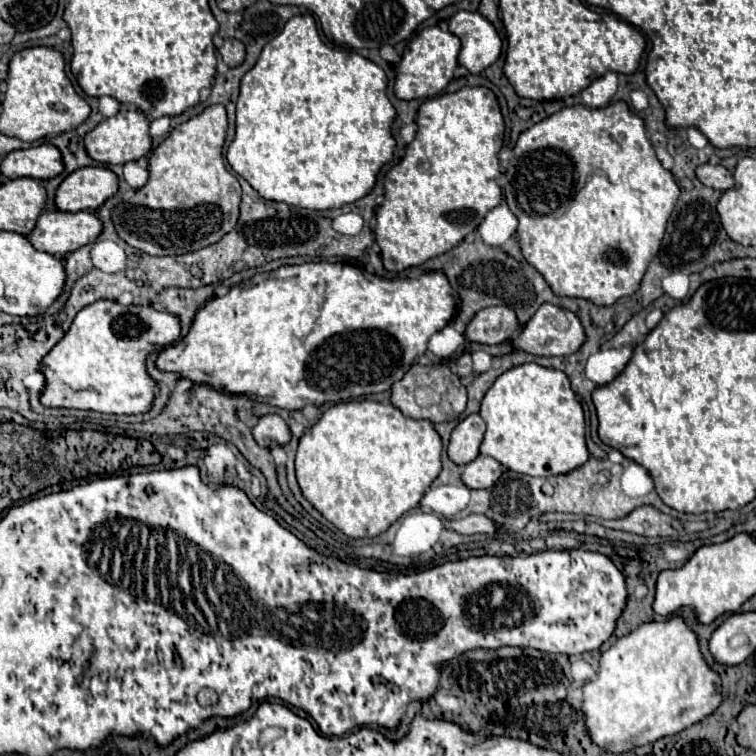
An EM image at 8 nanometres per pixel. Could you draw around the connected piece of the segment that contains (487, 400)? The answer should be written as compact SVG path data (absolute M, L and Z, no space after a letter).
M524 363L508 369L486 391L480 407L480 417L486 421L486 435L480 445L480 453L494 457L506 469L534 477L550 477L568 473L588 461L588 449L584 441L584 411L574 391L570 389L568 377L558 369L540 367L536 363Z

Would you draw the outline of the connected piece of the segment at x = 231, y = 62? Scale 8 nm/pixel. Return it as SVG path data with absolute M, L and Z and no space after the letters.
M224 39L224 45L218 49L222 61L228 67L238 67L244 61L244 43L238 39Z

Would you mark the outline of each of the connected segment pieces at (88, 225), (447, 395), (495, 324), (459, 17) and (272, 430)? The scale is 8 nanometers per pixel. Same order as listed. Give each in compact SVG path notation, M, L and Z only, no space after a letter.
M52 211L38 217L36 227L28 233L28 241L38 249L56 257L64 257L82 245L92 243L102 231L102 223L92 211Z
M412 365L404 379L396 381L390 389L390 403L412 419L430 419L432 423L454 421L466 409L466 389L458 375L450 371L448 365Z
M484 307L466 325L466 339L484 345L500 345L520 329L516 315L508 307Z
M458 11L450 19L448 27L450 33L454 33L462 41L458 63L472 75L482 73L500 57L502 41L492 23L486 21L480 13Z
M262 415L252 427L252 435L260 447L286 445L290 441L290 429L280 415Z

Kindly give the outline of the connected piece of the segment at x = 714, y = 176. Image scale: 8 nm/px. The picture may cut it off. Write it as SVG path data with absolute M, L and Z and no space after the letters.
M700 165L696 167L696 177L700 183L704 183L706 187L712 187L716 191L726 191L734 185L732 173L728 169L724 169L722 165Z

